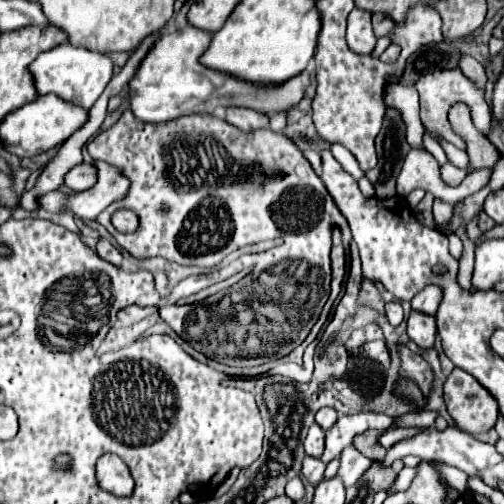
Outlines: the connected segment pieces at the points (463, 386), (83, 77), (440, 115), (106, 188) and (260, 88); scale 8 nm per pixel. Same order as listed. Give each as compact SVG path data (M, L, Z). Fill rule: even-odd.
M454 369L444 383L448 413L462 431L484 433L498 419L496 399L466 371Z
M62 43L42 55L38 55L38 59L30 65L30 71L34 75L34 83L40 95L46 93L56 93L58 97L80 105L84 109L90 109L96 99L102 95L102 91L106 89L106 85L112 79L112 61L102 55L102 53L94 53L88 51L84 47L76 47L72 43Z
M436 67L430 72L425 72L420 76L418 81L414 83L418 95L420 95L420 117L422 117L422 123L424 123L424 129L434 137L434 139L444 139L452 145L456 145L458 149L466 149L466 143L460 135L456 135L450 127L450 121L448 121L448 111L454 103L466 103L470 107L470 117L472 117L472 123L474 127L488 135L490 133L490 109L486 105L486 101L482 99L482 91L476 89L476 85L472 83L461 71L459 67L454 69L439 69Z
M98 161L96 165L98 165L98 181L92 189L82 191L68 199L60 191L42 195L42 199L38 199L38 203L42 203L42 209L52 213L64 209L76 213L78 217L96 219L108 205L124 199L130 189L128 177L124 177L124 173L118 171L118 167L108 165L104 161Z
M186 27L180 31L164 33L146 59L142 61L136 77L130 81L130 109L132 113L146 123L162 123L172 121L182 115L192 113L208 113L214 115L218 107L250 107L254 111L262 111L272 117L280 111L288 111L296 107L304 99L306 83L302 75L288 79L278 85L254 85L246 83L234 75L226 75L222 71L208 69L200 63L200 55L208 49L212 41L210 31L202 31L196 27Z

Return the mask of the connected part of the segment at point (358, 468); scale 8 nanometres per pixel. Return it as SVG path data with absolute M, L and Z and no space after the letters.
M350 445L340 455L340 467L338 467L336 477L344 483L344 487L352 487L362 477L366 467L370 467L370 465L372 465L372 461L368 457L364 457L354 445Z

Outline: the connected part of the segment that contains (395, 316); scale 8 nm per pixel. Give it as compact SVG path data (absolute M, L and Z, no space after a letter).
M398 301L386 303L386 317L390 321L390 325L400 325L402 323L402 305Z

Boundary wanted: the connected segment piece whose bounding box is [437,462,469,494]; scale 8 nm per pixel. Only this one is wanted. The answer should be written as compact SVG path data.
M437 462L437 467L443 477L457 489L461 494L465 493L469 490L468 488L468 475L466 475L463 471L446 465L442 462Z

